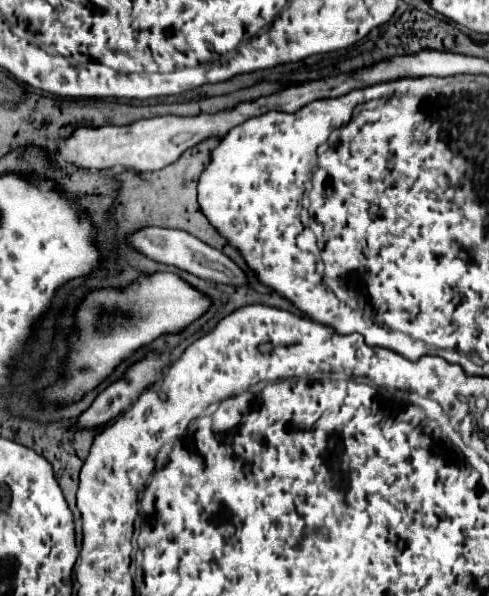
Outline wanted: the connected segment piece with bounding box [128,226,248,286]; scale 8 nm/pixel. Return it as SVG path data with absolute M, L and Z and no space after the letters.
M146 226L128 238L128 246L132 246L140 254L144 254L156 262L172 264L172 266L186 270L198 278L204 278L204 280L212 280L216 284L226 284L226 286L248 286L246 274L226 254L204 244L196 236L190 236L188 232L160 228L160 226Z

